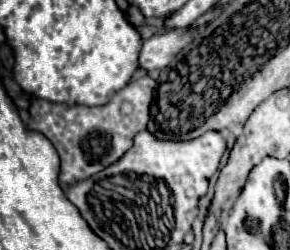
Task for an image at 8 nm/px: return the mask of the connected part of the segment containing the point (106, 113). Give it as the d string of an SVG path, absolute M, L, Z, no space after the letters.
M135 76L123 90L119 90L111 102L105 106L61 106L47 100L31 102L31 122L29 128L41 132L59 152L61 172L59 182L63 186L71 186L75 182L83 182L93 174L105 170L115 164L131 146L133 138L139 130L147 128L149 106L153 100L153 90L157 82L151 76Z

